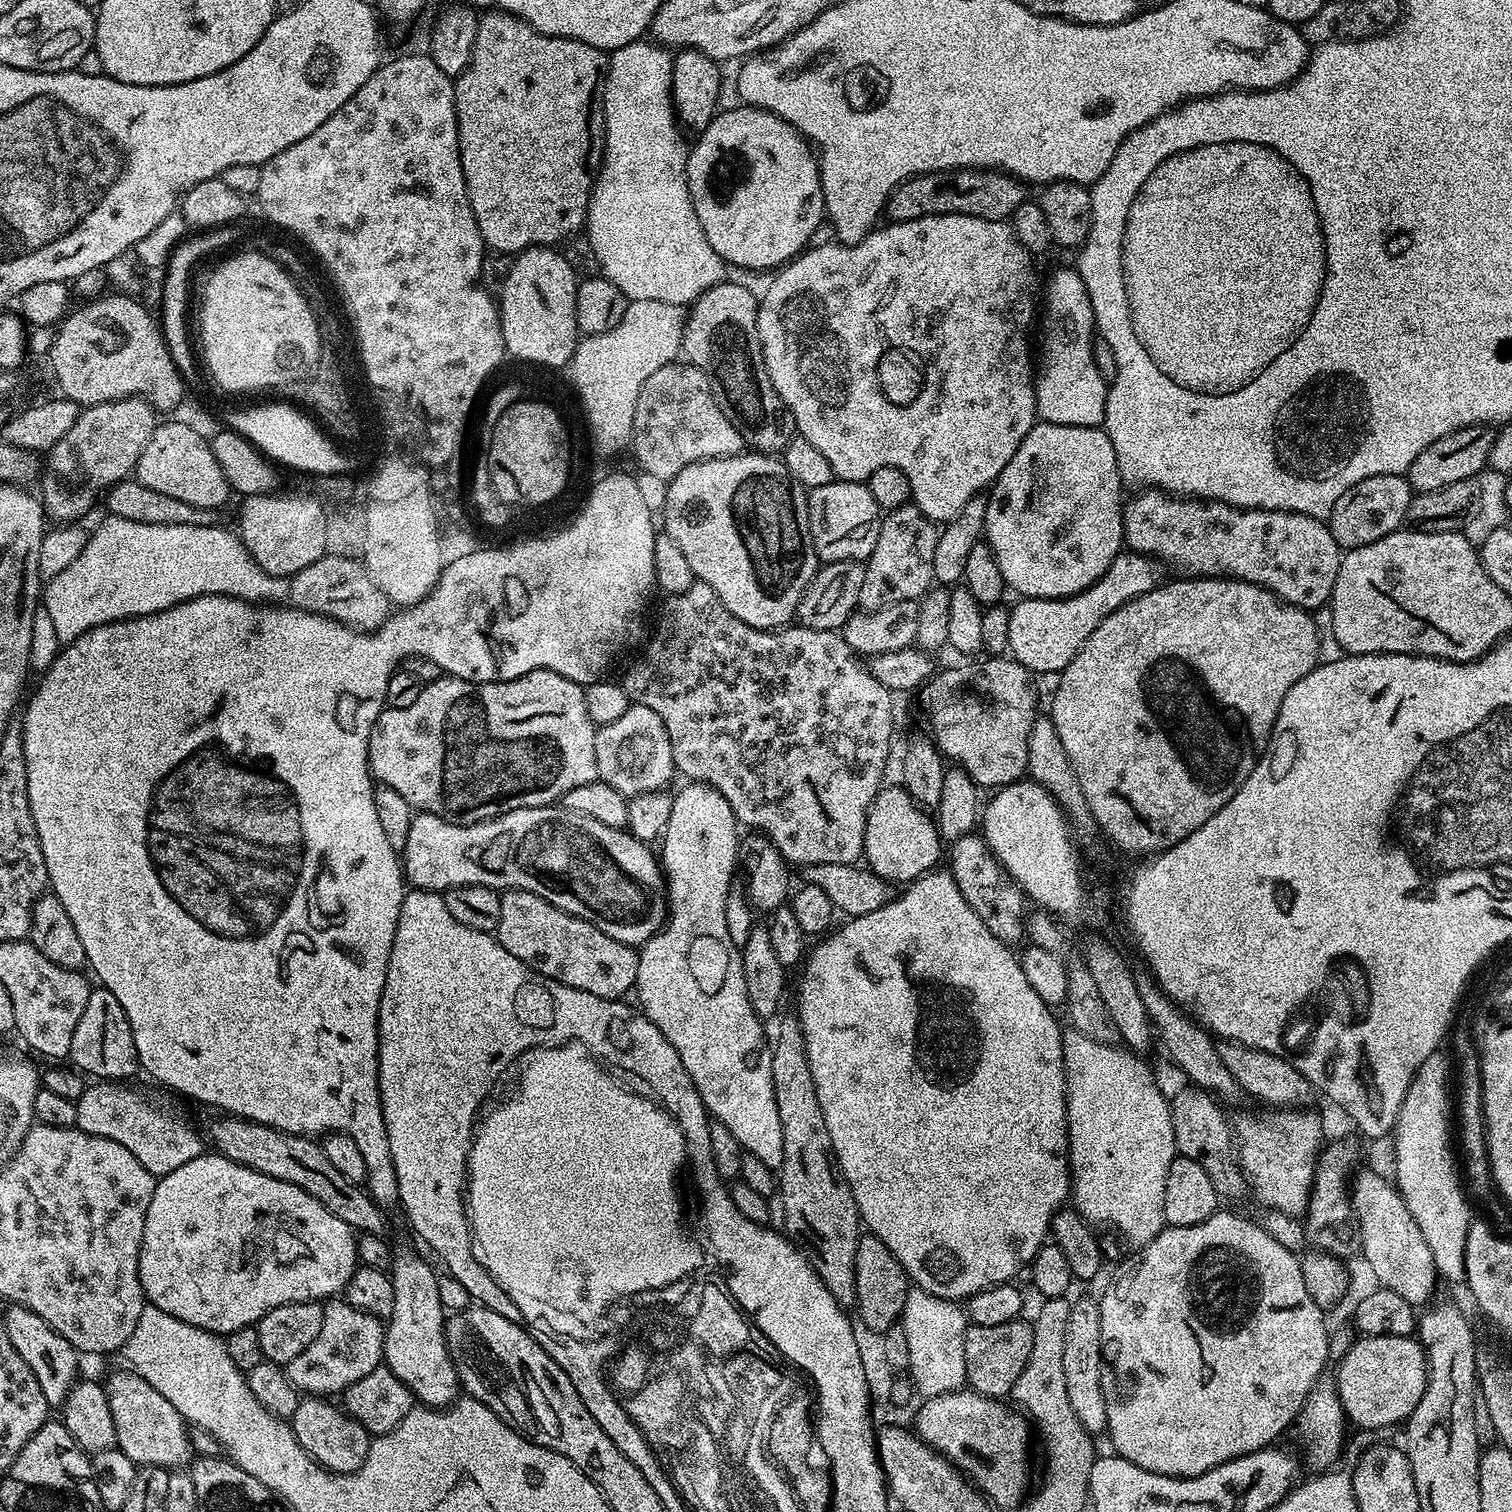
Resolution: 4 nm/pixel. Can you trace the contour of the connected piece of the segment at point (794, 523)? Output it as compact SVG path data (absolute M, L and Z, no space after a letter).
M745 450L739 452L737 456L719 456L709 460L699 460L683 468L673 480L667 481L665 488L668 489L664 492L663 535L674 538L674 543L681 548L690 570L694 570L697 581L710 586L710 590L714 590L714 594L718 594L722 606L726 606L726 610L730 610L730 614L734 614L734 618L746 622L746 626L765 630L779 630L791 625L796 620L796 611L800 605L802 594L807 590L811 580L816 577L818 561L812 545L810 526L808 525L808 492L792 477L790 470L786 470L783 459L772 454Z

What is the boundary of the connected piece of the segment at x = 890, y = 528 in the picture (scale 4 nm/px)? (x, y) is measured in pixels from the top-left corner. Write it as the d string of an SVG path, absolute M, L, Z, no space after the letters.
M909 502L901 508L891 509L881 519L878 542L874 542L874 550L864 564L862 590L856 599L857 605L863 611L877 612L903 600L923 597L934 584L934 546L938 546L939 537L937 525L930 518L926 518L926 514L922 514L922 510L918 510L915 504Z

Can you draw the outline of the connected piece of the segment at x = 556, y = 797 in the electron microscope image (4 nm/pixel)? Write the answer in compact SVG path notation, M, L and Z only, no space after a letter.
M545 668L534 670L530 674L522 674L513 680L499 680L489 684L471 684L457 676L441 675L439 680L429 680L424 684L422 694L418 694L418 702L405 708L385 707L376 719L368 743L368 766L380 784L390 786L390 790L398 790L402 798L417 813L429 812L451 824L477 824L483 820L492 820L514 810L523 808L547 808L563 801L564 795L576 786L586 786L598 779L596 771L598 762L594 758L594 738L597 725L590 722L590 714L586 714L586 698L583 687L575 684L562 674L554 674Z

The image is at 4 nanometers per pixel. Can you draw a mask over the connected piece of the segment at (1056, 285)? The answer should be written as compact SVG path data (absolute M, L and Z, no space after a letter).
M1075 267L1060 268L1048 280L1048 293L1042 296L1042 320L1044 316L1044 337L1040 344L1044 353L1038 356L1038 371L1034 376L1036 386L1036 414L1043 423L1086 426L1094 428L1103 425L1108 384L1094 366L1092 345L1096 332L1094 310L1090 306L1090 294L1086 294L1086 282L1082 282Z

